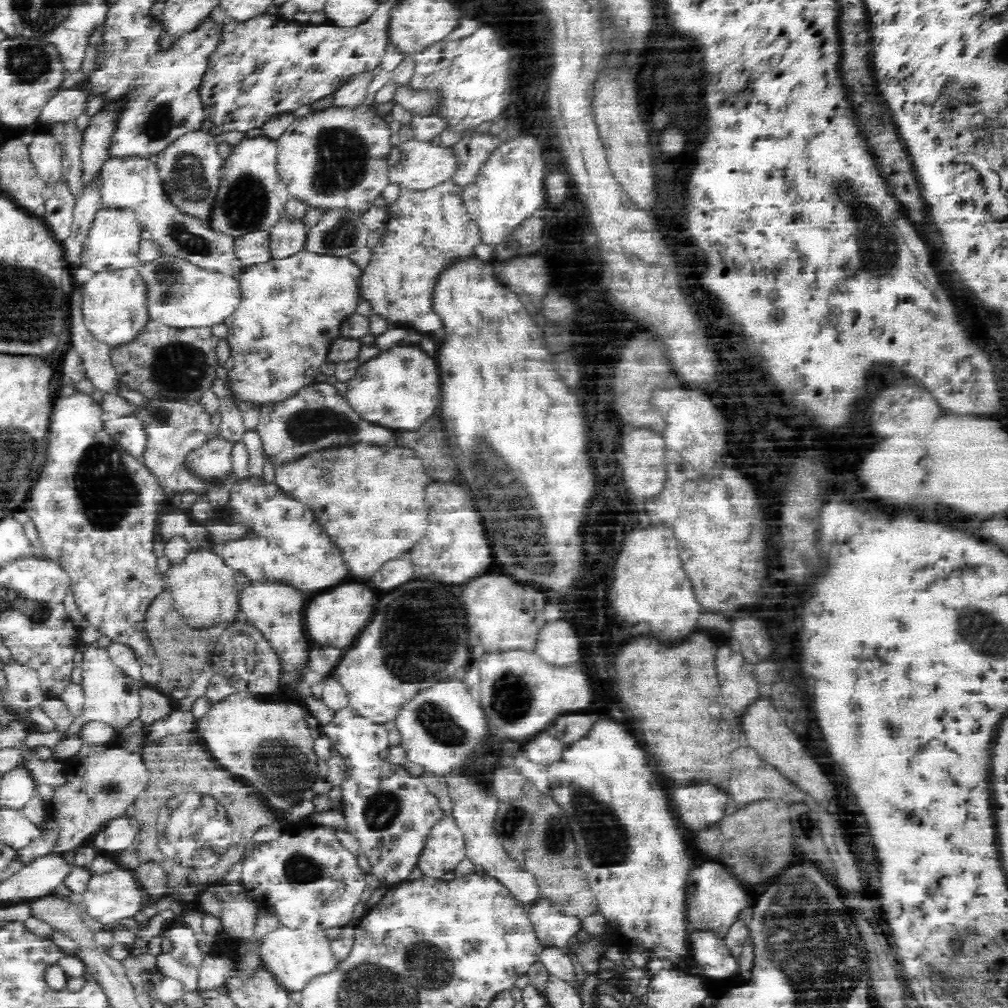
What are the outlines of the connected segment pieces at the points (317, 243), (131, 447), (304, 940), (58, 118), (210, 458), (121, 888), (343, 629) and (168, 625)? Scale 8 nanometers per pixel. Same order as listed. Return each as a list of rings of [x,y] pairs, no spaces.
[[[326,209],[318,224],[309,228],[305,249],[314,254],[349,257],[367,246],[371,230],[363,223],[363,213],[352,209]]]
[[[110,417],[103,425],[112,440],[116,441],[128,454],[136,458],[142,456],[146,435],[143,424],[137,418]]]
[[[280,924],[262,935],[258,950],[261,964],[274,976],[279,986],[289,993],[300,992],[309,980],[330,972],[338,964],[331,951],[331,940],[326,938],[324,931],[291,929]]]
[[[75,87],[61,89],[48,100],[41,116],[38,118],[40,124],[58,124],[58,122],[76,121],[80,114],[87,110],[88,92]]]
[[[212,437],[187,456],[186,466],[207,486],[208,491],[235,482],[231,461],[232,446],[234,443],[224,437]]]
[[[117,866],[107,873],[91,875],[86,892],[83,892],[83,904],[86,906],[87,915],[101,922],[110,924],[125,918],[133,918],[142,908],[142,889],[138,888],[132,870]]]
[[[340,584],[324,594],[318,594],[316,598],[312,598],[304,612],[304,628],[308,638],[316,644],[324,644],[324,647],[348,648],[356,640],[358,632],[362,632],[370,622],[374,600],[376,594],[362,584]]]
[[[165,590],[152,600],[152,604],[144,613],[143,630],[161,665],[162,675],[161,680],[156,683],[157,690],[170,696],[172,690],[176,688],[190,688],[209,663],[207,646],[211,641],[208,628],[192,627],[186,623],[180,613],[176,612],[170,592]]]

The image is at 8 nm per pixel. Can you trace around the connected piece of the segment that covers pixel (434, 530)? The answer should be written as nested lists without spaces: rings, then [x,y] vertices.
[[[434,482],[426,487],[426,506],[430,512],[426,536],[410,550],[416,576],[432,576],[434,580],[446,584],[464,584],[470,578],[486,574],[494,560],[482,520],[466,490],[454,484]]]

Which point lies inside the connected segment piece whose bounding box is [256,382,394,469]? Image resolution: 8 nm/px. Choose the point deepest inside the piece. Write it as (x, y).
(316, 418)

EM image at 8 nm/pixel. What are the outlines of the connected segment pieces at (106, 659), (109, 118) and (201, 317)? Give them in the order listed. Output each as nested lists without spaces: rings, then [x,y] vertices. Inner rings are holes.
[[[97,643],[87,644],[84,648],[84,658],[82,658],[82,685],[85,696],[84,710],[78,718],[69,726],[67,732],[30,732],[24,739],[26,748],[37,748],[38,746],[54,747],[59,741],[71,735],[77,734],[87,722],[100,721],[112,725],[117,729],[126,725],[132,719],[136,719],[140,712],[140,685],[135,684],[132,679],[122,673],[120,668],[114,665],[107,648],[100,648]]]
[[[111,105],[100,110],[89,121],[83,130],[82,138],[82,167],[84,167],[85,186],[90,182],[99,181],[102,163],[109,158],[107,144],[109,136],[115,127],[116,114],[120,107]]]
[[[162,255],[148,264],[140,264],[137,270],[146,283],[146,306],[150,319],[170,328],[211,328],[230,316],[241,301],[237,278],[210,273],[182,258]]]

